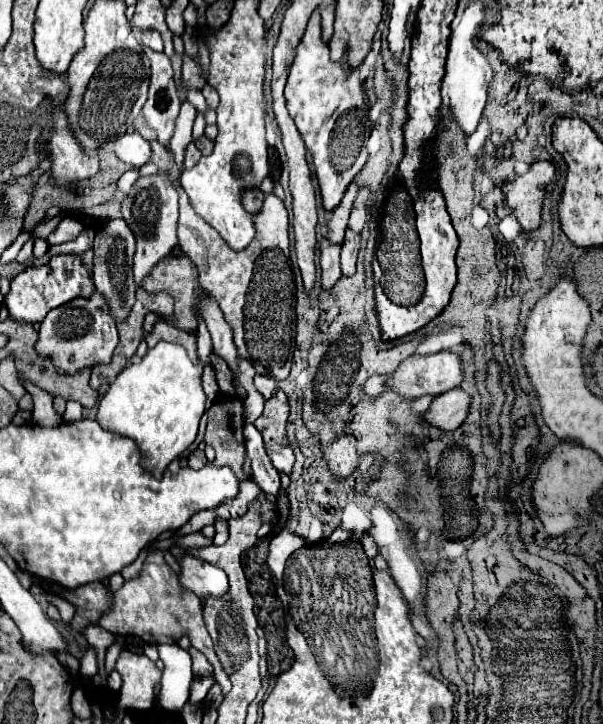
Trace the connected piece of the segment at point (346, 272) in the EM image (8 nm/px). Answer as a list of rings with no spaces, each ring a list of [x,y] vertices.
[[[346,230],[346,238],[342,242],[342,252],[340,252],[342,276],[352,276],[356,272],[358,246],[360,246],[360,234],[356,234],[352,230]]]

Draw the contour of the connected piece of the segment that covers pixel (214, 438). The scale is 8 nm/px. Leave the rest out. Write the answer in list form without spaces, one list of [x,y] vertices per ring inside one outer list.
[[[220,398],[208,410],[208,426],[204,442],[214,448],[214,466],[228,466],[234,470],[240,482],[250,480],[244,472],[244,436],[242,436],[242,400],[240,398]]]

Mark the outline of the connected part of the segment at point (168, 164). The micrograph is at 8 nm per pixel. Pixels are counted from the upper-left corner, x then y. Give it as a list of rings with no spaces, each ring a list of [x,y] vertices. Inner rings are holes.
[[[150,142],[150,146],[152,146],[152,158],[148,164],[138,168],[140,176],[156,174],[160,170],[172,170],[172,174],[176,174],[176,164],[174,164],[174,158],[170,156],[170,152],[164,150],[164,146],[160,146],[158,142]]]

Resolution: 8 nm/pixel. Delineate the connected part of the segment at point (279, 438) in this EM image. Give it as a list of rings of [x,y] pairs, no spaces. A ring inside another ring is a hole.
[[[276,390],[272,398],[266,400],[262,416],[254,422],[254,426],[262,432],[264,436],[264,446],[266,454],[272,460],[272,466],[278,472],[290,474],[294,466],[294,454],[286,438],[286,420],[288,420],[288,400],[282,390]]]

